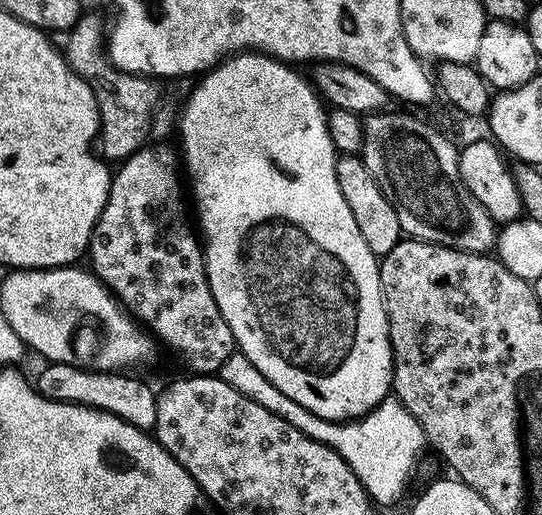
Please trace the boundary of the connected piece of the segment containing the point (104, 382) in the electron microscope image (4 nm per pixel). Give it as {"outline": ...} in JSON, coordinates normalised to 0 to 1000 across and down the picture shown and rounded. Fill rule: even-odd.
{"outline":[[[85,703],[81,711],[83,715],[70,724],[68,736],[65,734],[68,761],[79,771],[87,771],[94,779],[144,783],[155,790],[173,790],[234,817],[234,825],[249,825],[249,833],[282,837],[292,761],[286,751],[282,759],[279,746],[251,736],[245,724],[161,720],[155,713],[140,713],[122,705]]]}

